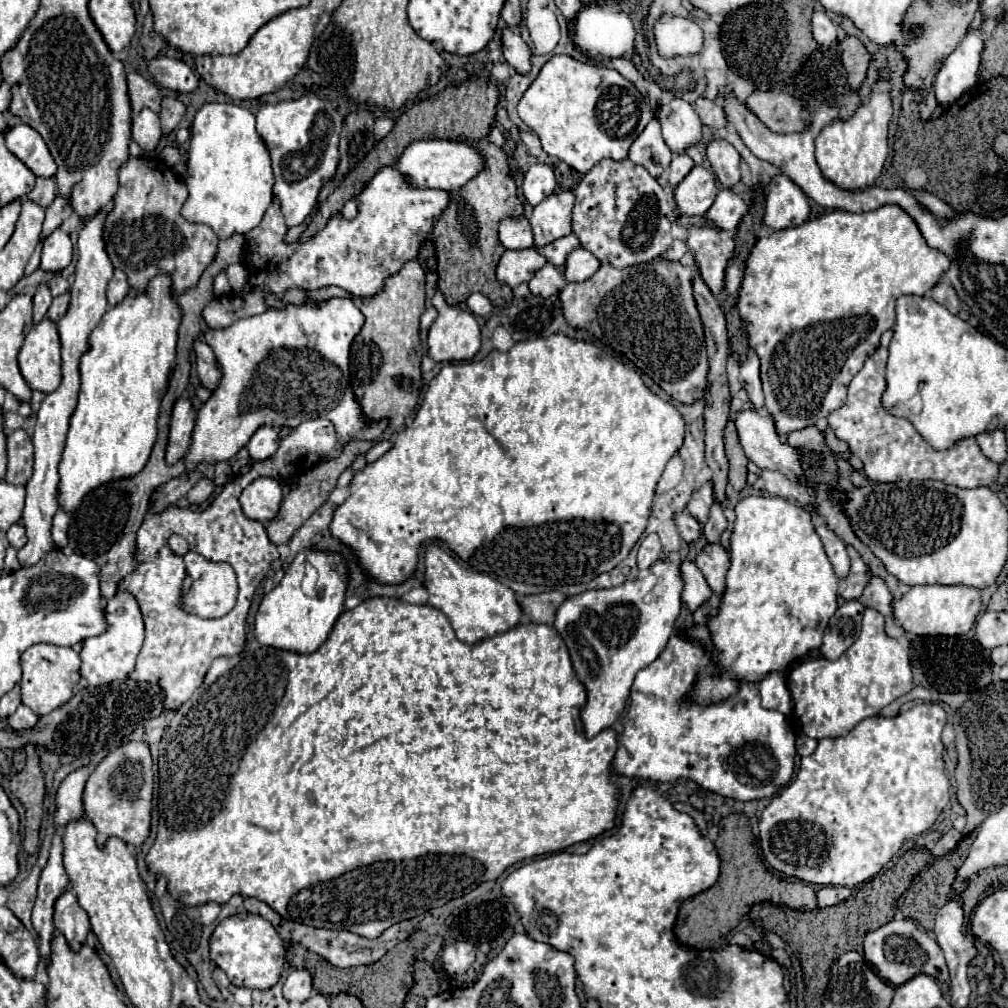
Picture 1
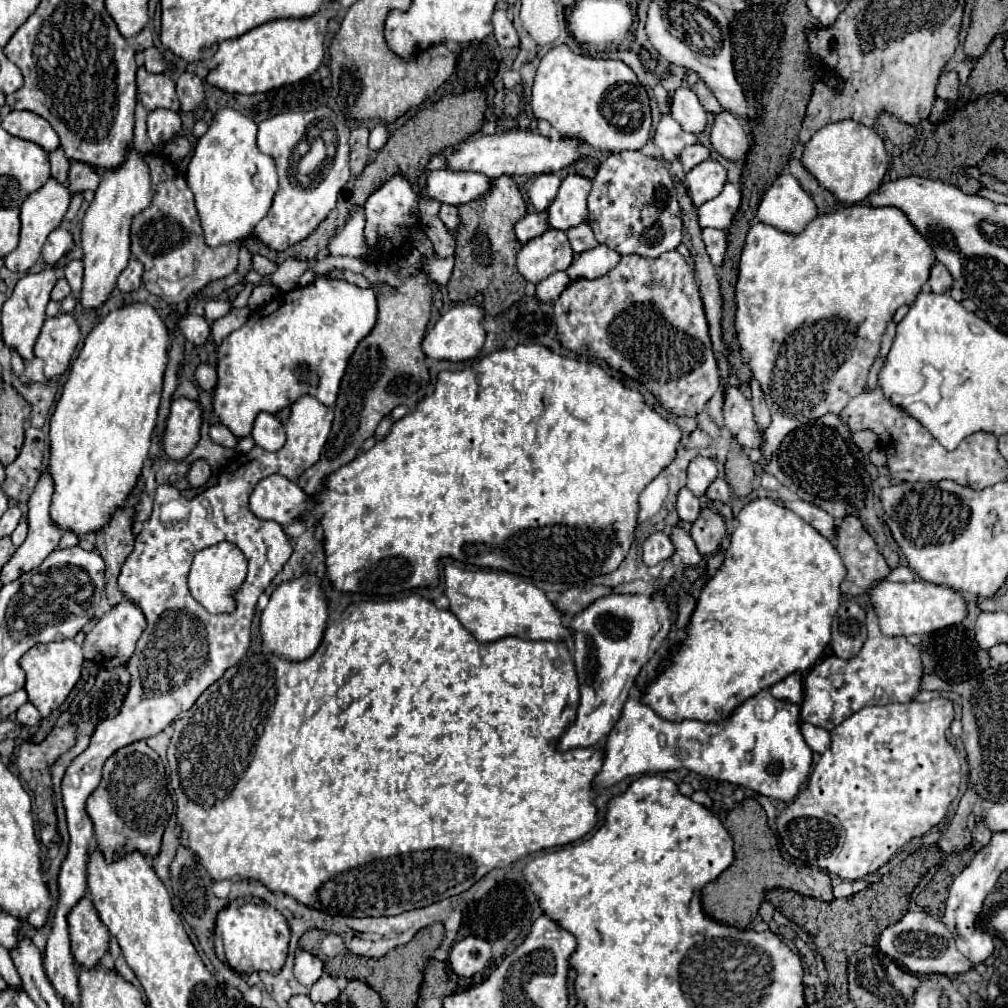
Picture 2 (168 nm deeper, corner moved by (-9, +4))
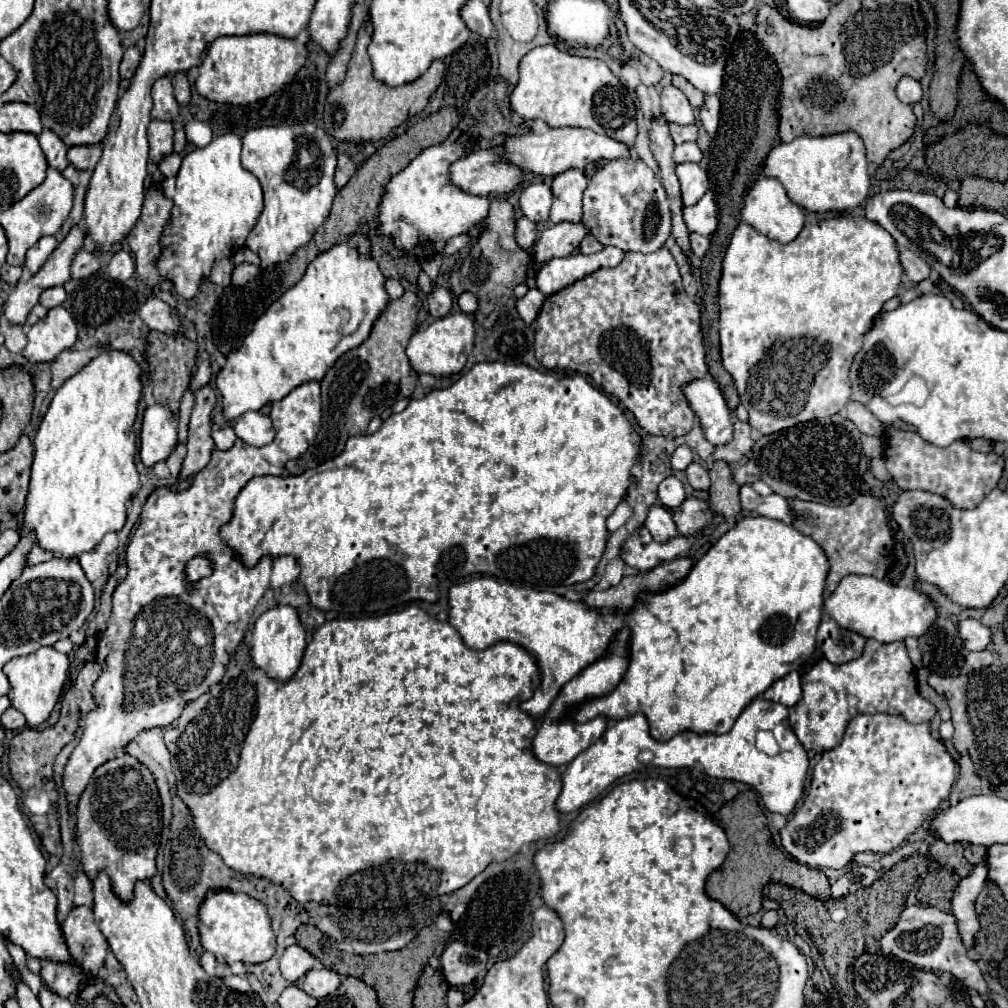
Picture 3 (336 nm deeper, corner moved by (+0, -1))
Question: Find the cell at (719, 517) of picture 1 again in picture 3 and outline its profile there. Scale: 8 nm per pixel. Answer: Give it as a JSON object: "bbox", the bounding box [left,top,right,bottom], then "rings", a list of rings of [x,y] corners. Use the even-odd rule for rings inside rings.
{"bbox":[685,462,709,490],"rings":[[[691,462],[685,468],[685,476],[695,490],[707,490],[709,488],[709,472],[699,462]]]}

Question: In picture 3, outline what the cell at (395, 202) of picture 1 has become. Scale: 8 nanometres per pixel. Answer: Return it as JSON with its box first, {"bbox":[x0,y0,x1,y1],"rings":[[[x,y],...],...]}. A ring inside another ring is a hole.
{"bbox":[451,146,525,196],"rings":[[[503,146],[475,150],[451,166],[451,182],[477,196],[509,194],[523,178],[525,170],[505,158]]]}

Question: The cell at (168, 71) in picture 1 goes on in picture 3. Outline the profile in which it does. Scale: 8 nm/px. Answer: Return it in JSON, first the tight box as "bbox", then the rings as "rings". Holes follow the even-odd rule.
{"bbox":[119,46,141,80],"rings":[[[129,46],[123,54],[123,60],[121,60],[121,66],[119,66],[119,74],[121,78],[129,80],[133,74],[135,74],[135,68],[139,66],[139,60],[141,60],[141,52],[135,48],[135,46]]]}

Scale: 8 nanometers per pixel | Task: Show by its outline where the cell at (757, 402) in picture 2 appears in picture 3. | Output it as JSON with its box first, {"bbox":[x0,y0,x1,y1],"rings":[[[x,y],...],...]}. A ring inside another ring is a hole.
{"bbox":[713,422,753,466],"rings":[[[735,422],[733,424],[733,440],[729,444],[717,446],[713,450],[713,460],[723,460],[729,466],[739,464],[739,460],[753,448],[753,440],[751,440],[751,426],[747,422]]]}

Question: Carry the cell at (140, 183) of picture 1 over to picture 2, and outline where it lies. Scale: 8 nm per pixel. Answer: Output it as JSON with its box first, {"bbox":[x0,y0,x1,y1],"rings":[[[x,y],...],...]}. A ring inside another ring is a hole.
{"bbox":[130,153,238,305],"rings":[[[148,153],[148,155],[144,155],[144,161],[150,169],[152,203],[148,205],[148,209],[144,209],[142,213],[138,213],[132,219],[132,227],[130,227],[132,257],[144,265],[142,285],[160,299],[174,301],[174,299],[166,297],[162,283],[166,283],[166,281],[180,283],[182,279],[186,279],[186,297],[178,297],[178,305],[180,305],[180,303],[190,301],[210,281],[222,279],[236,269],[238,243],[208,247],[204,243],[202,227],[200,227],[198,213],[194,207],[194,197],[192,197],[192,191],[188,187],[186,179],[162,155]]]}

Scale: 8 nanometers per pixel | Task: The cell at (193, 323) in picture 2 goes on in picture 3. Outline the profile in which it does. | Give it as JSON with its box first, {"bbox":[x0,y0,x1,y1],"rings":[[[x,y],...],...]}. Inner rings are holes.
{"bbox":[139,296,179,334],"rings":[[[157,296],[147,298],[141,308],[139,308],[139,316],[141,320],[151,328],[151,330],[159,330],[159,332],[171,332],[177,334],[179,332],[179,318],[171,312],[169,304],[165,304],[163,300],[159,300]]]}

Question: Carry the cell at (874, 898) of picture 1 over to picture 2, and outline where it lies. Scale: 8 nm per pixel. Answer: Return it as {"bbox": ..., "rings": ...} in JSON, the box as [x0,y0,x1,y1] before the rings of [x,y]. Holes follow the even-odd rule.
{"bbox":[766,845,942,1005],"rings":[[[936,845],[930,847],[920,847],[912,855],[908,855],[900,865],[892,867],[890,873],[882,875],[880,881],[870,883],[864,891],[848,897],[848,899],[834,899],[834,901],[820,901],[812,897],[798,895],[794,891],[786,889],[772,889],[766,893],[766,901],[774,905],[784,917],[794,921],[798,927],[802,927],[814,941],[818,953],[824,959],[826,971],[828,971],[828,999],[832,1005],[842,1005],[836,1003],[836,999],[844,993],[844,973],[848,965],[848,957],[856,953],[864,945],[874,945],[876,937],[892,923],[900,921],[902,915],[908,911],[908,901],[910,893],[914,887],[920,883],[920,879],[928,873],[930,867],[934,867],[940,859],[942,851]],[[846,953],[846,957],[844,957]]]}

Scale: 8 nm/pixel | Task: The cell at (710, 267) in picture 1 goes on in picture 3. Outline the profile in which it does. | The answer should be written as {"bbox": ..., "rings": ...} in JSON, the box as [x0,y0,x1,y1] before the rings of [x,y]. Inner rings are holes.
{"bbox":[689,234,711,258],"rings":[[[691,234],[689,242],[691,242],[691,252],[699,258],[703,258],[707,254],[709,244],[711,244],[711,240],[707,236],[699,236],[699,234]]]}

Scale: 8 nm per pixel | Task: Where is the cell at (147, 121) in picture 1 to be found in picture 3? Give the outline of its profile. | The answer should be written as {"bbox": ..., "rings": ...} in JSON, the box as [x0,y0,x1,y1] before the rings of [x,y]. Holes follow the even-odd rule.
{"bbox":[147,120,173,162],"rings":[[[153,120],[147,130],[149,138],[149,156],[153,162],[161,162],[173,152],[173,124]]]}

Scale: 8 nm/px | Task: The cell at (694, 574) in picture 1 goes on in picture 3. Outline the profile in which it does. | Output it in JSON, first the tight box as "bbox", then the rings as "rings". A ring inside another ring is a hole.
{"bbox":[645,504,679,540],"rings":[[[653,504],[649,508],[645,518],[645,528],[651,532],[651,536],[655,536],[655,540],[669,540],[671,536],[679,534],[671,520],[671,510],[661,504]]]}

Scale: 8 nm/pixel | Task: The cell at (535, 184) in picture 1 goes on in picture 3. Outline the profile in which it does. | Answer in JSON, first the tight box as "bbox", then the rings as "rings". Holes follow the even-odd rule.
{"bbox":[519,182,551,224],"rings":[[[533,182],[529,184],[521,198],[519,198],[519,206],[523,210],[523,214],[533,220],[535,224],[543,224],[549,222],[549,210],[551,210],[551,188],[545,186],[543,182]]]}

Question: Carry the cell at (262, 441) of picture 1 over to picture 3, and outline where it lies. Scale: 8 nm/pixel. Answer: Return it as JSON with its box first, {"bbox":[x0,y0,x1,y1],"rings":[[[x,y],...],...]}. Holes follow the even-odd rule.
{"bbox":[233,412,275,446],"rings":[[[245,412],[237,418],[233,426],[237,438],[245,440],[251,446],[265,446],[271,444],[275,438],[275,428],[271,424],[271,418],[261,412]]]}

